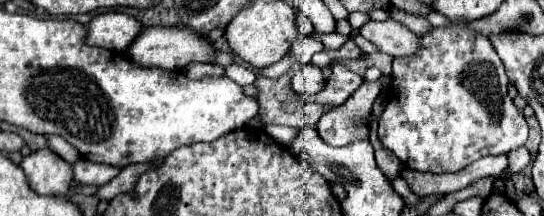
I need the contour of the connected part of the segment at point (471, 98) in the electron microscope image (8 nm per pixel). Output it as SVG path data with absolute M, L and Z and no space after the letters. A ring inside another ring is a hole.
M450 22L450 26L446 28L434 28L432 32L424 34L420 38L420 54L412 56L412 58L394 58L392 64L392 94L394 98L388 98L388 104L378 120L378 138L380 142L392 150L396 154L396 158L402 160L402 164L410 170L418 170L418 172L432 172L432 174L442 174L442 172L460 172L462 168L466 168L468 164L476 162L482 156L490 156L490 154L506 154L510 150L516 150L520 146L524 146L526 138L528 138L528 126L526 126L526 118L522 116L522 112L514 106L512 98L508 96L508 76L504 72L504 66L492 46L492 42L486 36L480 36L476 32L472 32L468 28L466 22Z

